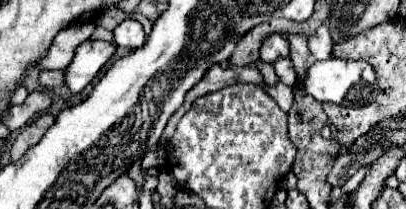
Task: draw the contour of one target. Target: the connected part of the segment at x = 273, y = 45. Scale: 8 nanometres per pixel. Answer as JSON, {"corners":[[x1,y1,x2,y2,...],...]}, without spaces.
{"corners":[[281,34,267,36,261,46,261,60,273,64,281,56,289,56,289,42]]}

